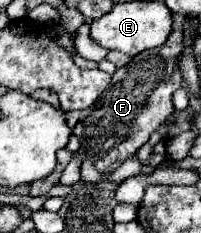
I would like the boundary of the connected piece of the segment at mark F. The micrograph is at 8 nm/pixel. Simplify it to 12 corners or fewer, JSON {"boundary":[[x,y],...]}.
{"boundary":[[182,30],[66,112],[110,176],[174,112]]}

